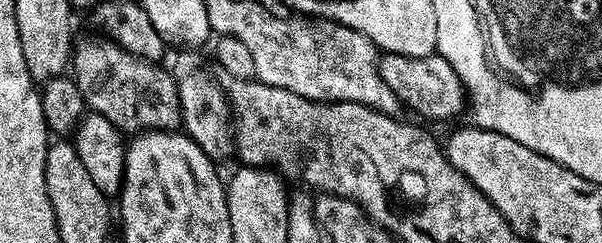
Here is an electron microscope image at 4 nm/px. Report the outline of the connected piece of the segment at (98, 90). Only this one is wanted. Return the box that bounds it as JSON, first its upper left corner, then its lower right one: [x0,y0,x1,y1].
[71,34,183,134]

